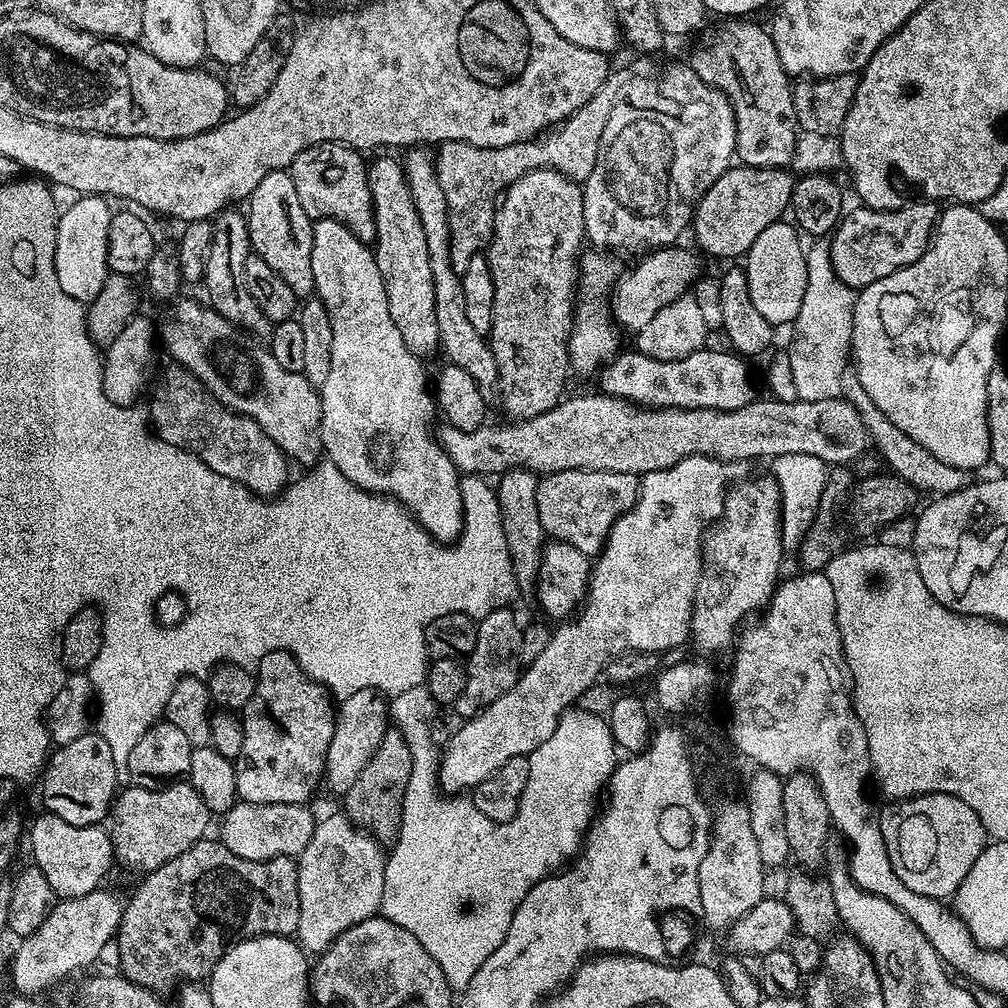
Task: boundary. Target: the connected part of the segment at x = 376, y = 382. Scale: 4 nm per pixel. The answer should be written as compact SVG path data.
M318 220L315 221L312 225L312 233L314 234L314 246L310 250L310 266L314 270L314 286L316 287L315 295L320 298L321 302L325 304L326 313L329 314L331 333L333 337L331 339L331 349L330 349L330 374L327 375L327 379L324 385L320 387L320 446L323 452L323 455L327 460L334 463L337 466L338 470L342 472L352 483L356 483L358 487L364 488L368 492L379 493L382 496L395 497L400 501L401 504L408 509L409 512L415 516L417 522L419 522L429 533L430 535L436 537L441 542L453 542L459 538L461 530L463 530L464 522L464 510L463 510L463 498L460 493L460 481L462 479L461 473L457 472L456 467L452 459L447 456L444 452L444 448L440 445L439 439L434 435L434 428L432 432L432 419L437 419L438 409L436 406L436 401L434 399L433 393L430 391L430 376L427 376L424 373L424 364L425 361L421 357L416 356L410 349L406 346L406 342L402 342L402 334L398 331L398 326L394 326L394 318L390 318L390 306L386 302L386 286L382 282L382 274L378 270L378 262L376 261L376 253L365 241L360 240L356 237L353 232L351 232L346 226L342 226L342 222L337 220Z

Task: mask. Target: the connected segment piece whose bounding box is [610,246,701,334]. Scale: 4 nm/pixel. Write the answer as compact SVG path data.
M669 246L649 251L645 255L648 257L633 272L628 274L626 272L619 279L610 297L610 312L615 323L625 333L640 332L642 326L646 326L646 322L650 322L650 318L654 318L654 314L662 310L662 306L670 306L670 302L685 295L696 284L701 275L699 260L701 257L691 247L690 249L680 247Z

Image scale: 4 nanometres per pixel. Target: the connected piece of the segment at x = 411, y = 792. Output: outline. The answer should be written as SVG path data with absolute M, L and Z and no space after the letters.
M420 684L412 690L405 690L397 696L391 697L390 716L394 721L395 727L399 729L410 748L413 765L410 769L410 780L406 785L405 798L402 801L400 833L398 833L394 843L391 845L384 862L384 889L382 890L380 912L390 922L394 922L397 926L402 926L405 930L410 930L415 938L418 938L418 941L426 948L427 953L441 966L442 972L446 976L446 982L449 983L453 990L463 990L470 982L470 978L474 978L474 974L478 974L478 966L482 966L482 962L486 962L486 958L490 958L490 954L494 954L494 950L498 950L498 946L502 946L502 942L510 930L510 922L514 918L522 898L526 898L528 891L539 880L545 880L547 876L563 869L579 853L584 843L585 835L594 819L592 807L596 804L596 795L599 792L601 795L605 791L608 781L612 779L612 771L616 769L618 745L611 723L605 717L603 720L602 717L595 716L594 713L587 712L586 709L580 707L573 706L567 712L564 712L558 722L558 726L554 726L554 734L550 734L550 738L546 738L546 742L542 742L542 746L538 746L529 754L530 778L526 782L526 790L522 790L522 802L518 806L518 814L514 818L510 818L510 822L499 824L490 818L486 818L486 814L482 814L482 810L478 810L474 806L472 799L467 795L441 794L438 791L438 769L442 752L439 747L436 749L436 744L432 741L432 728L428 723L439 718L442 708L441 705L437 704L436 699L432 697L428 687Z

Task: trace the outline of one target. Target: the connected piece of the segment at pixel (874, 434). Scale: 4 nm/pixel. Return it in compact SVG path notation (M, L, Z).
M850 362L844 368L841 377L842 388L841 397L858 410L859 416L863 418L863 424L867 428L871 443L874 448L882 454L887 464L890 466L889 471L912 485L917 491L923 492L932 490L934 494L947 494L957 492L960 488L965 488L974 482L973 473L969 469L950 466L942 462L941 459L934 459L925 447L914 442L911 435L901 426L890 422L886 414L874 405L870 399L870 394L862 387L859 381L858 370L855 363Z

